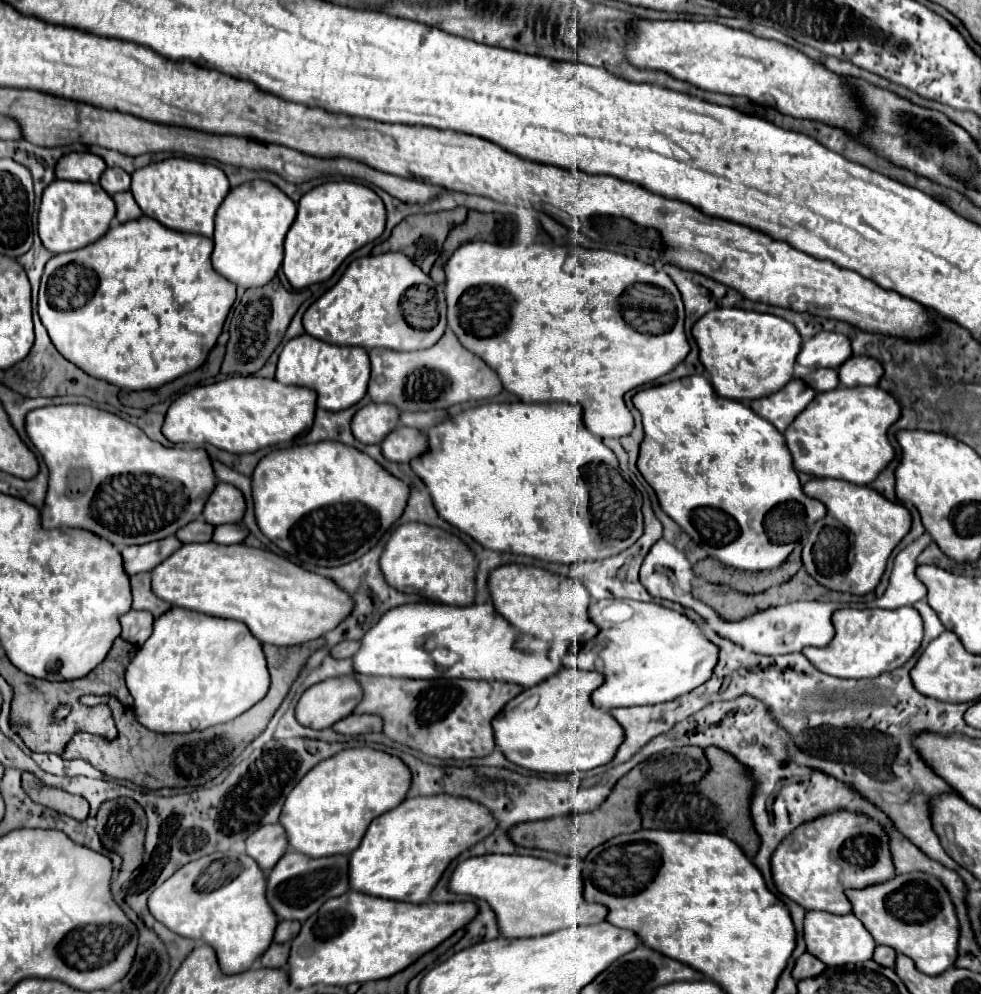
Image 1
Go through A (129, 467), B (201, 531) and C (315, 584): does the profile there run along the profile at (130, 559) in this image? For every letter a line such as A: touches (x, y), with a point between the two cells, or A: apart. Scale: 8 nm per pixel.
A: touches (147, 542)
B: touches (178, 539)
C: touches (165, 559)

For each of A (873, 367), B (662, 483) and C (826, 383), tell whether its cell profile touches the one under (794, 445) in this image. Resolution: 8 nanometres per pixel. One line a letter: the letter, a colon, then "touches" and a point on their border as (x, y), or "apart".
A: touches (857, 386)
B: touches (790, 454)
C: touches (827, 390)

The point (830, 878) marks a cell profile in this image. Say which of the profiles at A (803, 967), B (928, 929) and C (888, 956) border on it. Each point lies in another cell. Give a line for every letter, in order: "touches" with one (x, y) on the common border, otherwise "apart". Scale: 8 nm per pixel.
A: apart
B: touches (863, 888)
C: apart

